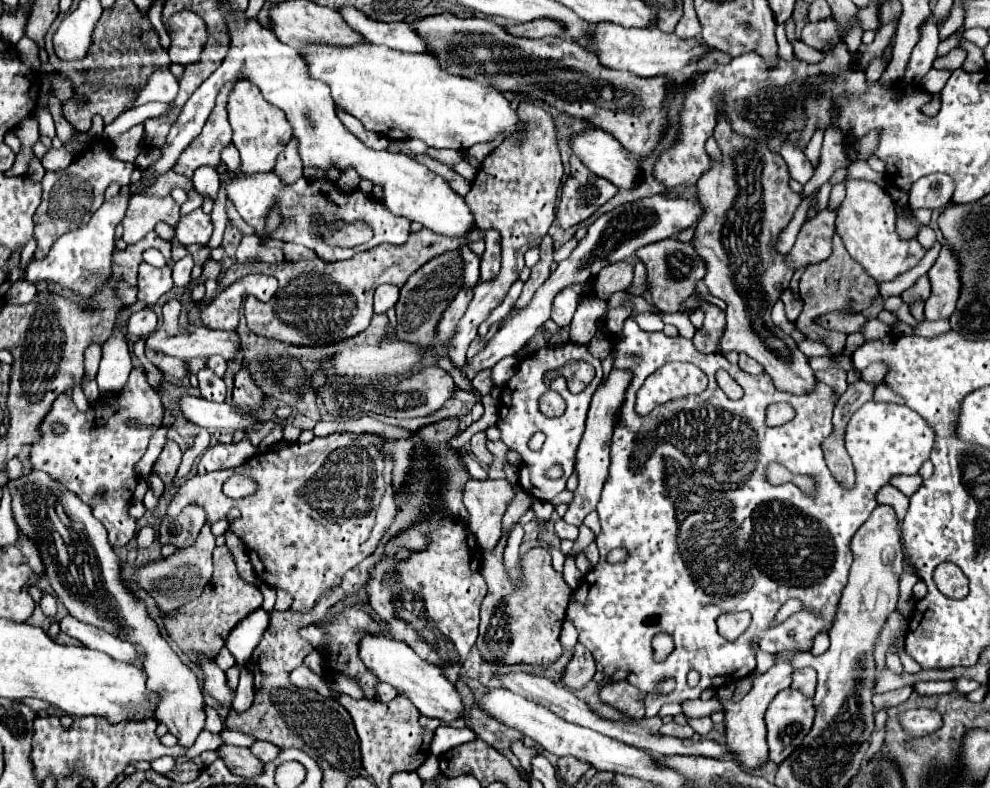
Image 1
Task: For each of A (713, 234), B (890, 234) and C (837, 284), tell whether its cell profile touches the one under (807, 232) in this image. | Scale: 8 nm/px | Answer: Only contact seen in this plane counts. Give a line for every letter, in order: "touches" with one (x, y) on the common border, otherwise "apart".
A: touches (788, 264)
B: touches (835, 223)
C: touches (828, 256)

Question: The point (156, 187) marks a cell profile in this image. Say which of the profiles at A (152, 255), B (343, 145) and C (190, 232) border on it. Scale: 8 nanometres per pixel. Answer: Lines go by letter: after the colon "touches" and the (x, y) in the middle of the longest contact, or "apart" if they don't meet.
A: apart
B: touches (158, 176)
C: apart

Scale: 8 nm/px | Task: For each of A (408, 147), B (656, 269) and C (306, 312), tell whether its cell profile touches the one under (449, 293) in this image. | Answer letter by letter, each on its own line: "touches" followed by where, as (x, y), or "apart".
A: apart
B: apart
C: touches (426, 262)

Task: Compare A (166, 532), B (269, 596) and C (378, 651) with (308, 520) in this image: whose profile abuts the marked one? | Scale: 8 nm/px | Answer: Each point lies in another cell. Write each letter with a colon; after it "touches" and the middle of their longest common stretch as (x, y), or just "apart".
A: touches (186, 506)
B: touches (269, 585)
C: apart

